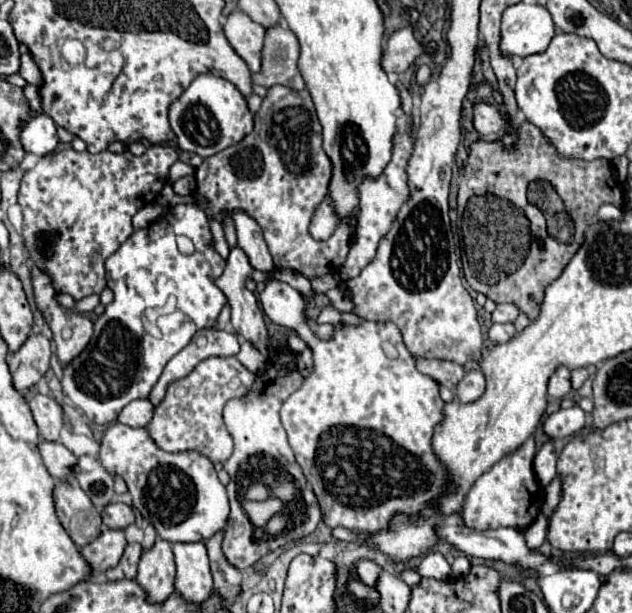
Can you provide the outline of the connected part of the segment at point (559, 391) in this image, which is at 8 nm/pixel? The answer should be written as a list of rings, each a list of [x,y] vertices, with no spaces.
[[[564,365],[556,367],[556,371],[552,373],[550,381],[548,381],[548,395],[562,399],[564,395],[568,395],[572,389],[570,385],[570,369],[566,369]]]

